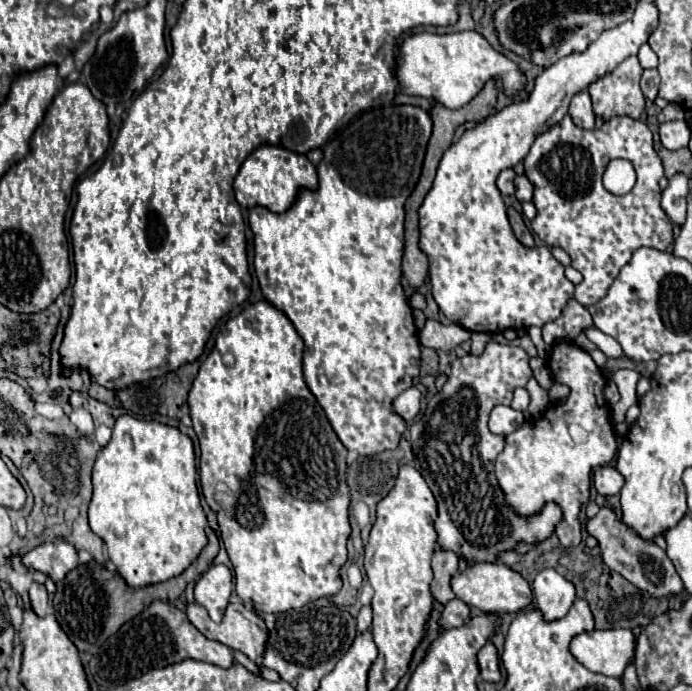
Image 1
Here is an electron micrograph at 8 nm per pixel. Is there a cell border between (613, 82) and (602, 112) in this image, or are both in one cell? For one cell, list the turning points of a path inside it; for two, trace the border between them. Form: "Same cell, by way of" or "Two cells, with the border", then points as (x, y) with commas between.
Same cell, by way of (609, 97)

